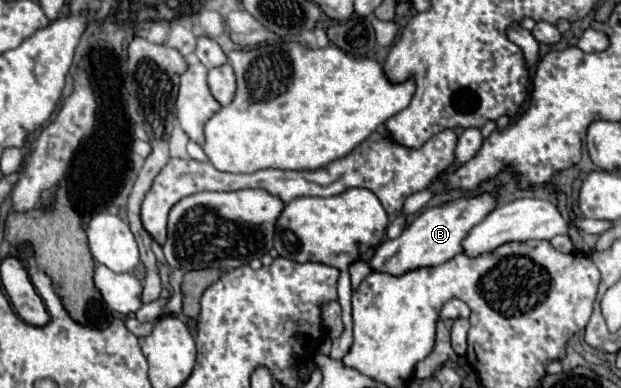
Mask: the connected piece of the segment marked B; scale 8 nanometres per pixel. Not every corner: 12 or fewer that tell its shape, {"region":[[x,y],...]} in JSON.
{"region":[[498,194],[428,208],[378,246],[372,270],[404,274],[462,252]]}

